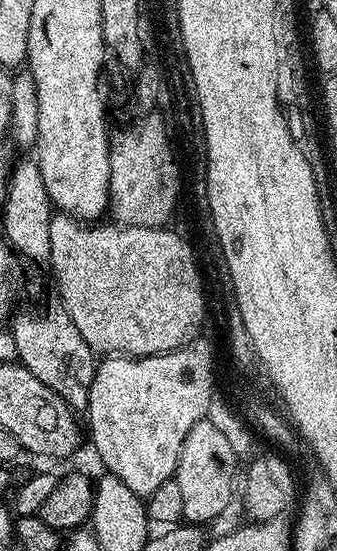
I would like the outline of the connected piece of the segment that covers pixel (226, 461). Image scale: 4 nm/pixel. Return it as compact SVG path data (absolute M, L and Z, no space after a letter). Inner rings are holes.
M197 423L183 441L175 476L183 497L183 519L189 525L201 525L205 515L221 515L233 495L233 470L238 466L229 445L211 426Z

